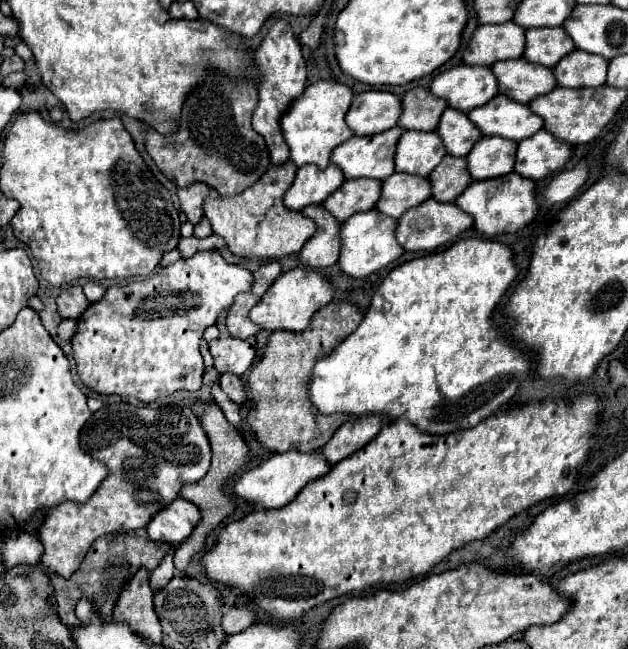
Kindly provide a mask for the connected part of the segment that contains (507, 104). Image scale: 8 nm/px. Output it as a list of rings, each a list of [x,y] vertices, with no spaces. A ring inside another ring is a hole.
[[[500,94],[484,106],[470,110],[468,118],[484,136],[500,136],[514,142],[530,138],[544,126],[544,122],[540,122],[540,118],[532,114],[528,106],[506,100]]]

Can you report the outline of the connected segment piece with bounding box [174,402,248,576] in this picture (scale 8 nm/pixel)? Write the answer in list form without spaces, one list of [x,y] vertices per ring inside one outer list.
[[[208,402],[206,404],[206,410],[204,414],[200,416],[200,426],[204,428],[206,436],[208,436],[208,442],[210,442],[210,448],[212,448],[212,464],[210,464],[210,470],[206,472],[206,476],[194,484],[184,484],[182,486],[182,492],[180,496],[190,500],[194,506],[198,506],[200,510],[200,522],[196,524],[196,528],[192,530],[192,534],[188,536],[188,540],[184,540],[178,548],[176,548],[176,554],[174,554],[174,566],[176,566],[176,576],[182,576],[190,558],[200,552],[204,548],[204,540],[208,536],[208,532],[212,532],[232,510],[234,510],[234,504],[232,500],[228,498],[228,494],[224,492],[224,484],[236,476],[236,472],[240,470],[240,466],[244,466],[248,462],[248,448],[240,436],[240,432],[232,430],[230,422],[224,418],[224,414],[220,412],[220,408],[214,404],[214,402]]]

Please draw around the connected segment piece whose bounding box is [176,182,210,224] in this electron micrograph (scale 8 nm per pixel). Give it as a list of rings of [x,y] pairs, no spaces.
[[[194,182],[194,184],[186,186],[186,188],[178,188],[176,194],[178,194],[182,210],[188,216],[188,222],[192,222],[192,224],[200,222],[200,218],[202,218],[202,202],[208,196],[208,190],[210,188],[206,184],[200,184],[200,182]]]

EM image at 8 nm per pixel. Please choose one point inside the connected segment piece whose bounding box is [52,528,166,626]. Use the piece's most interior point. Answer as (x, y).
(107, 567)

